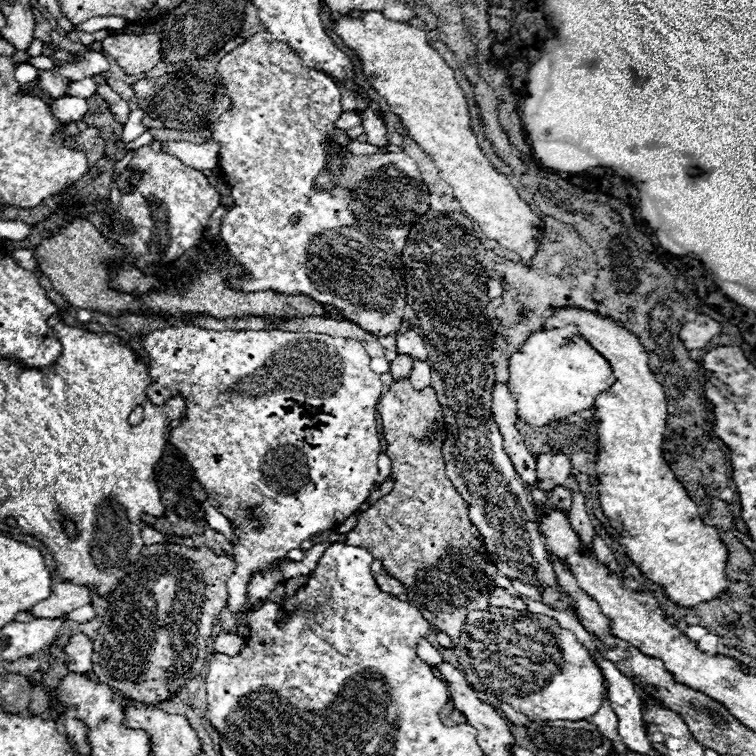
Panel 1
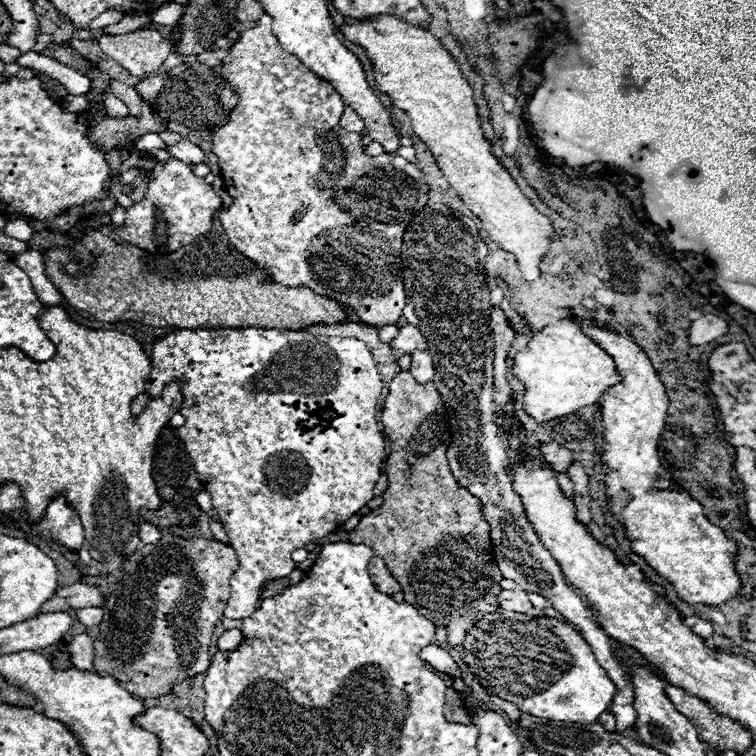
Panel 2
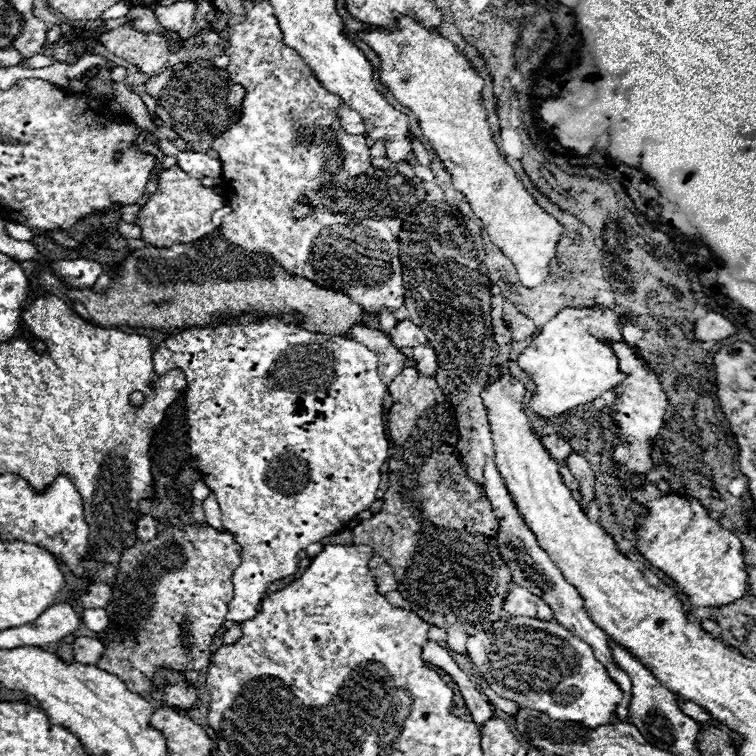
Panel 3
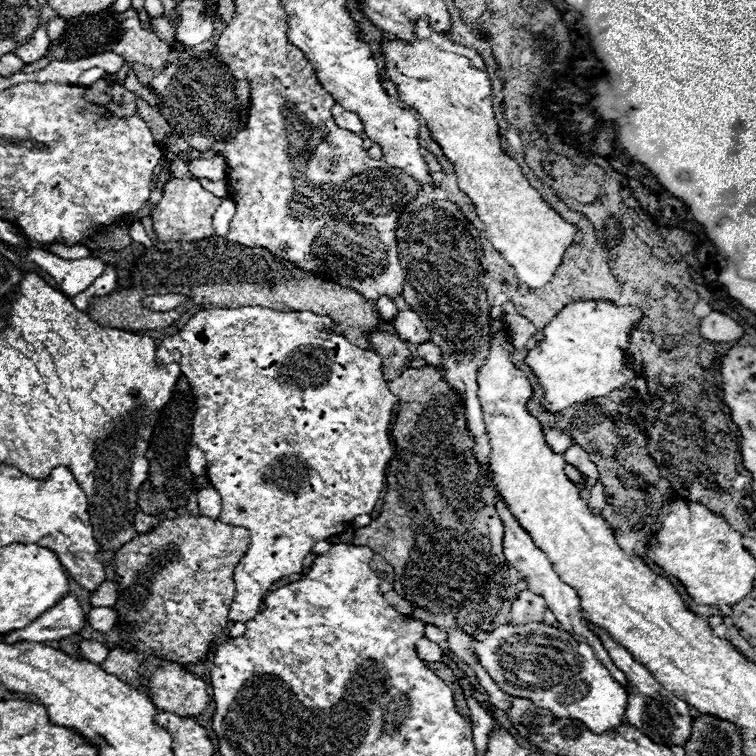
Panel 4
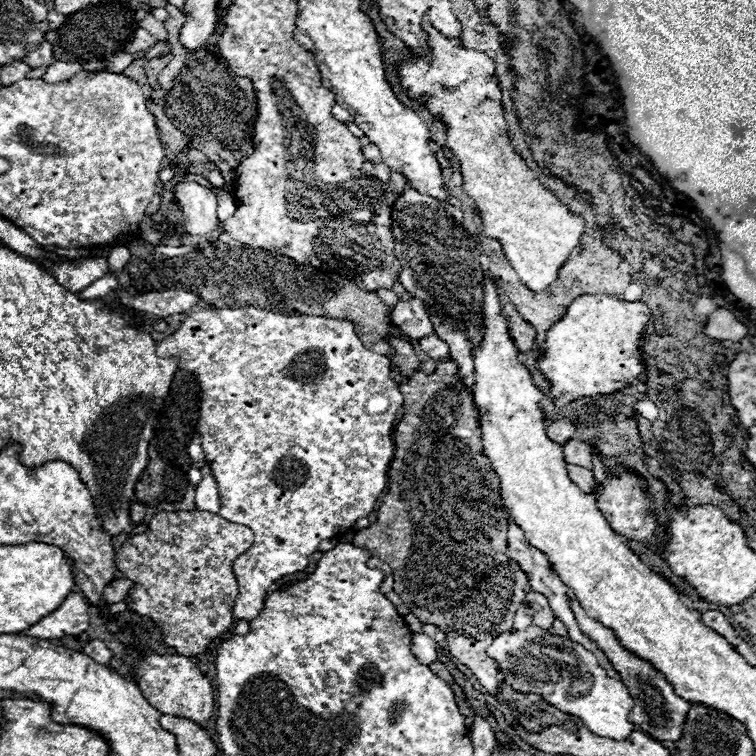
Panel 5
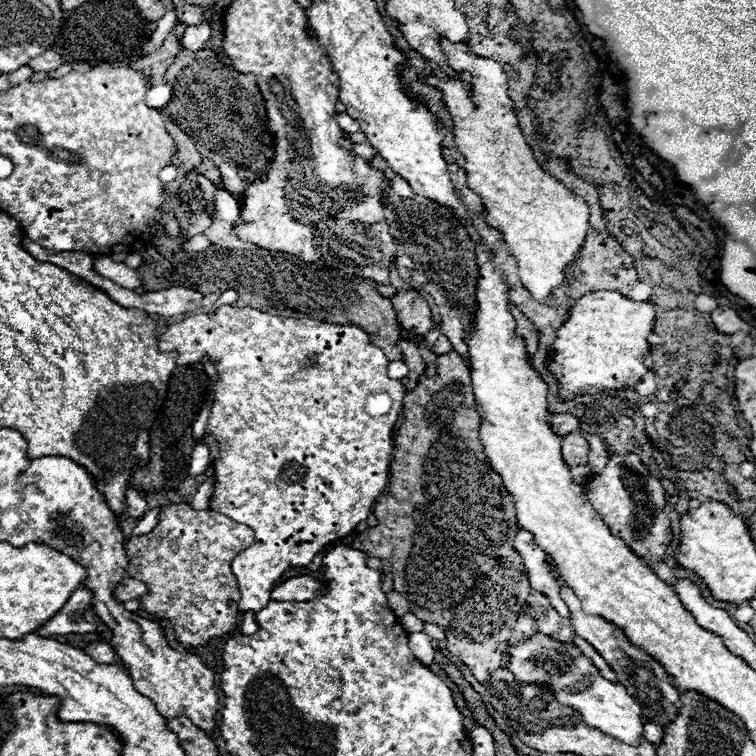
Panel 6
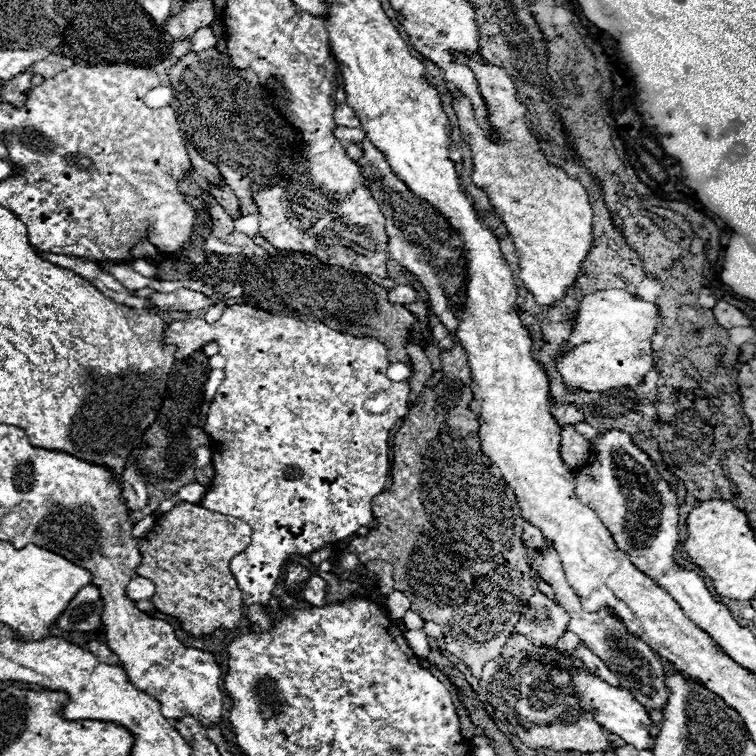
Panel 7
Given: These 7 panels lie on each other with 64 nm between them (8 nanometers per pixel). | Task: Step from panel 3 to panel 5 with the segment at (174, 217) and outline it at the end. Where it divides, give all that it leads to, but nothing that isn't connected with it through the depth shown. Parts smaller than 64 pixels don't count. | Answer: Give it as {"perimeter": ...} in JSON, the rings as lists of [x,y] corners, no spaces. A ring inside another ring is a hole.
{"perimeter":[[[176,182],[172,188],[172,202],[182,210],[178,222],[180,232],[188,236],[204,236],[216,226],[218,198],[198,182]]]}

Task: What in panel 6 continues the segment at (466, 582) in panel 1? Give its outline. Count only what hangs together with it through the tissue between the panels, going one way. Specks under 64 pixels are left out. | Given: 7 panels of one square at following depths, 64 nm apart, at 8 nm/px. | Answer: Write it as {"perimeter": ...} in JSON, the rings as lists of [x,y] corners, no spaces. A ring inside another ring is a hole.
{"perimeter":[[[454,350],[438,356],[436,374],[432,378],[420,376],[418,382],[420,384],[406,390],[404,396],[404,422],[396,432],[388,492],[376,498],[374,514],[378,524],[358,532],[350,546],[366,552],[368,556],[386,560],[394,568],[394,590],[410,602],[410,612],[422,622],[432,622],[444,628],[448,632],[448,652],[458,656],[472,670],[474,678],[484,684],[490,674],[502,666],[502,652],[498,646],[502,640],[510,638],[520,608],[532,594],[522,558],[514,552],[510,538],[510,534],[520,530],[520,526],[516,524],[516,512],[508,492],[504,490],[502,478],[490,466],[478,438],[480,416],[476,412],[474,392],[470,386],[470,370],[464,366],[462,358]]]}

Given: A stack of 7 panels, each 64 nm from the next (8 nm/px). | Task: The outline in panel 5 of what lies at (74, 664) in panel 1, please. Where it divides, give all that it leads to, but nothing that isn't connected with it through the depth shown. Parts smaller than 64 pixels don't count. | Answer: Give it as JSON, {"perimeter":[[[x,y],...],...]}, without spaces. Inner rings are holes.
{"perimeter":[[[90,640],[84,650],[82,650],[86,656],[90,656],[92,660],[96,660],[98,664],[108,664],[110,658],[112,658],[112,652],[104,646],[104,642],[100,640]]]}

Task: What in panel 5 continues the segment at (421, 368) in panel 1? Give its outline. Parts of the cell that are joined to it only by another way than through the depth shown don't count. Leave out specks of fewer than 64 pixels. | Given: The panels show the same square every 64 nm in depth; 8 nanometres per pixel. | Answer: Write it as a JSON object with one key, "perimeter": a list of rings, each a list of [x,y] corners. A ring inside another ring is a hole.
{"perimeter":[[[430,334],[430,336],[422,338],[420,340],[420,348],[432,360],[440,360],[440,358],[446,358],[448,356],[448,346],[436,334]]]}

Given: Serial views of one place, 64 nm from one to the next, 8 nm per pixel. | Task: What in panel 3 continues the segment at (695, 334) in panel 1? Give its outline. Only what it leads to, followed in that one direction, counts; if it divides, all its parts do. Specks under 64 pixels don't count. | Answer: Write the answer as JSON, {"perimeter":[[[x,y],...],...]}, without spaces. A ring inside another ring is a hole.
{"perimeter":[[[708,312],[704,318],[698,318],[694,324],[694,338],[698,342],[722,340],[722,338],[728,338],[732,334],[736,334],[734,324],[718,312]]]}

